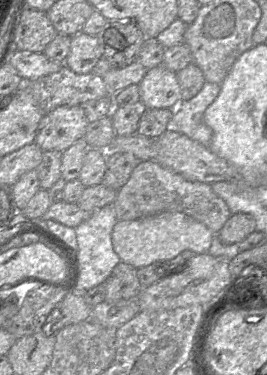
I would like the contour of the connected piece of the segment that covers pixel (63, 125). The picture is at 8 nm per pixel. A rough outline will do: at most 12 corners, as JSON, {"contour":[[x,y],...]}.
{"contour":[[82,106],[45,113],[34,142],[64,152],[83,142],[88,119]]}

